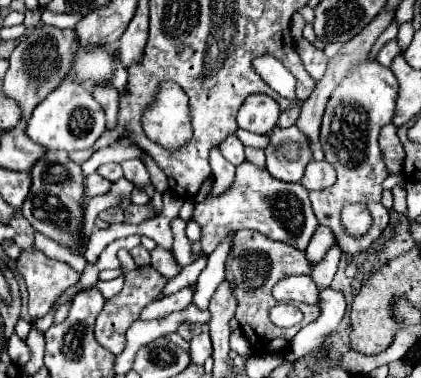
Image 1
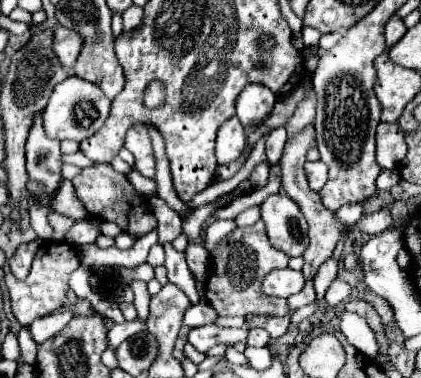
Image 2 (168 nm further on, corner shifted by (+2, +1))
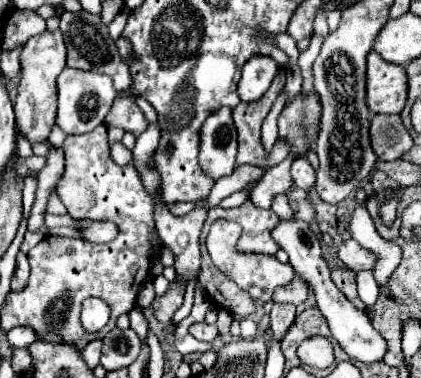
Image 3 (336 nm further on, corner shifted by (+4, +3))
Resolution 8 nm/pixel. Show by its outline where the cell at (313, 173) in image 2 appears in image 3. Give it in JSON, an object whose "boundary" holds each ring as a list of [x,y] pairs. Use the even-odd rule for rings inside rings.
{"boundary":[[[297,158],[291,164],[291,178],[295,182],[295,186],[309,190],[315,186],[315,170],[311,168],[311,164],[307,162],[307,158]]]}

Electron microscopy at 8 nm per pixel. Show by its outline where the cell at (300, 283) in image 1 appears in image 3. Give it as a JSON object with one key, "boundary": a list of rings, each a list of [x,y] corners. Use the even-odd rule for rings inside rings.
{"boundary":[[[217,220],[213,222],[209,236],[207,236],[207,250],[211,254],[213,264],[227,276],[231,278],[241,290],[245,290],[253,300],[269,302],[273,296],[273,290],[277,286],[285,286],[293,280],[295,272],[289,264],[281,264],[275,256],[265,256],[265,254],[243,254],[237,250],[237,240],[241,236],[241,226],[237,222],[225,222]]]}

